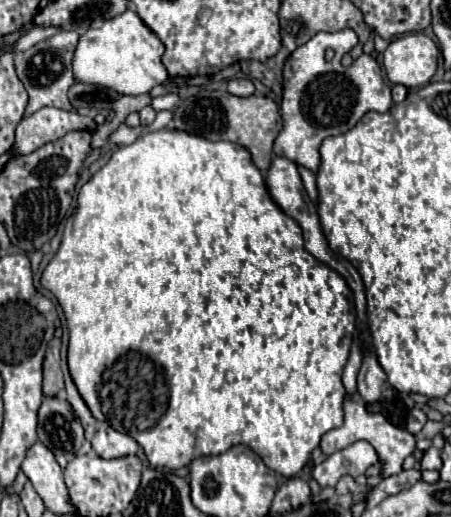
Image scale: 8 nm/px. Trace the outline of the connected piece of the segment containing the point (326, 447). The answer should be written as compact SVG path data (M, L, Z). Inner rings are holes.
M344 399L344 423L338 429L328 431L322 441L320 441L320 449L322 453L328 457L340 449L346 449L348 445L356 443L356 441L368 441L376 453L378 453L378 461L382 465L380 477L390 477L390 475L398 475L402 471L402 463L408 455L412 455L412 451L416 449L416 437L410 435L406 429L400 429L396 425L392 425L382 413L368 413L364 405L354 403L352 399Z

